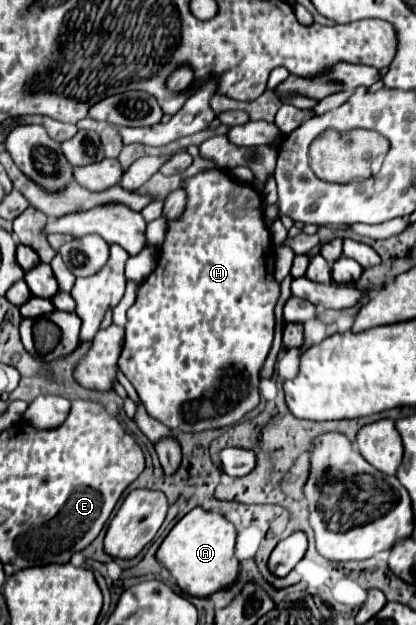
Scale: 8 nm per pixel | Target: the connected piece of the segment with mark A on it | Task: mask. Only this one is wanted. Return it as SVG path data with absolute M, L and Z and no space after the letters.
M196 506L168 532L156 552L156 560L176 578L182 592L190 596L210 596L236 578L238 560L234 556L234 540L236 530L224 516Z

